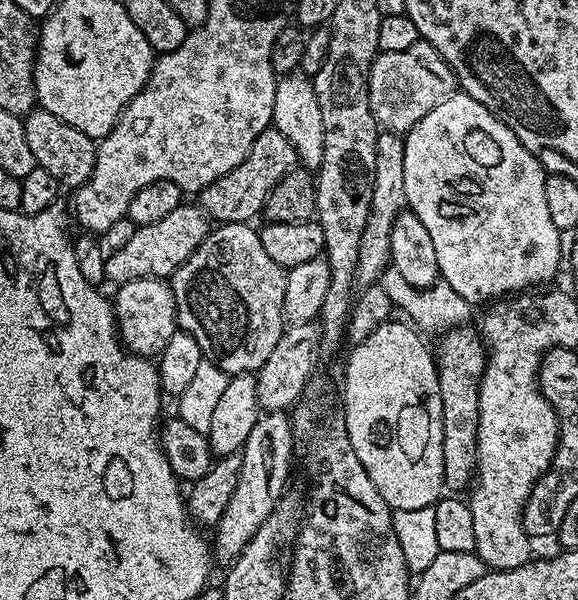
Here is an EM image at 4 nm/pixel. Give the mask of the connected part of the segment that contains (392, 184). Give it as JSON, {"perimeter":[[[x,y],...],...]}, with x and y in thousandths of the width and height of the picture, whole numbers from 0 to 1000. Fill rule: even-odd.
{"perimeter":[[[664,217],[652,235],[652,288],[645,315],[642,360],[625,392],[625,422],[618,428],[616,467],[628,475],[654,473],[676,438],[675,388],[689,358],[704,345],[701,328],[701,248],[697,232],[685,220]]]}

